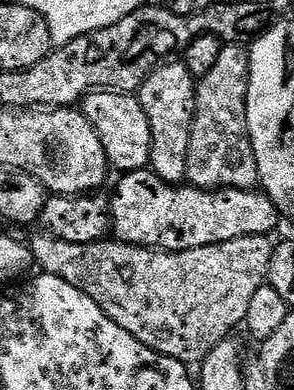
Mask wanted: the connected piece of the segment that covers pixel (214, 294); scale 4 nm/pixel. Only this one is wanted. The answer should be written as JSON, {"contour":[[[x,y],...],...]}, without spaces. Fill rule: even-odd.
{"contour":[[[49,235],[41,236],[42,237],[34,237],[31,241],[28,241],[28,248],[30,252],[34,254],[37,268],[40,267],[39,270],[41,270],[42,273],[51,273],[60,279],[64,279],[64,283],[72,283],[72,287],[84,291],[84,295],[88,295],[88,299],[95,301],[120,327],[124,327],[124,331],[128,331],[128,335],[140,339],[140,343],[144,343],[144,347],[148,347],[152,351],[156,351],[165,357],[183,361],[187,367],[193,366],[193,361],[195,361],[195,363],[205,361],[208,354],[210,354],[221,341],[225,341],[231,336],[230,329],[236,328],[237,325],[239,328],[239,326],[245,322],[252,295],[256,295],[256,291],[260,291],[260,287],[267,284],[275,246],[275,242],[271,240],[269,236],[241,237],[240,239],[228,239],[224,243],[216,243],[208,247],[196,247],[195,249],[180,251],[179,253],[168,253],[156,249],[143,249],[141,245],[125,245],[123,241],[117,239],[103,239],[96,243],[81,245],[80,243],[62,241],[59,237],[52,237]]]}

